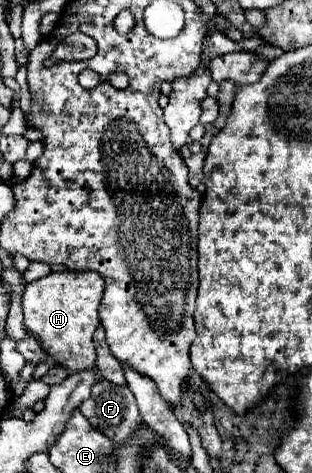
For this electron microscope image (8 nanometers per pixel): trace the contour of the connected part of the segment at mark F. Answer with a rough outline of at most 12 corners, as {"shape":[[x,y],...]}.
{"shape":[[106,379],[80,413],[116,445],[140,421],[132,391]]}

